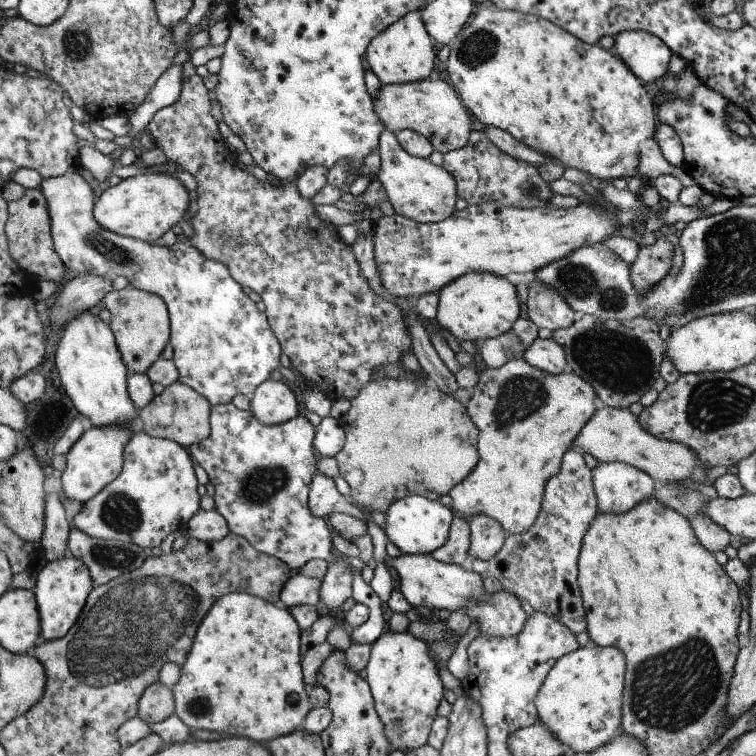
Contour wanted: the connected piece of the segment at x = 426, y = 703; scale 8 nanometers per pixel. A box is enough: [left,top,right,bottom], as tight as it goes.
[366,630,444,753]

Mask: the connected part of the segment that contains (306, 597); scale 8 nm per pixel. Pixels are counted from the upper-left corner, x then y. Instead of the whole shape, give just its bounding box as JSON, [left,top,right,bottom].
[282,572,322,608]

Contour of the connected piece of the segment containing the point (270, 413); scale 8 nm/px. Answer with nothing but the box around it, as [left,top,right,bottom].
[250,376,300,426]

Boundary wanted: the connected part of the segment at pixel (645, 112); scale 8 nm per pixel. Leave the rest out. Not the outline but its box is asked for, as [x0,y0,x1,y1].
[446,6,658,180]

